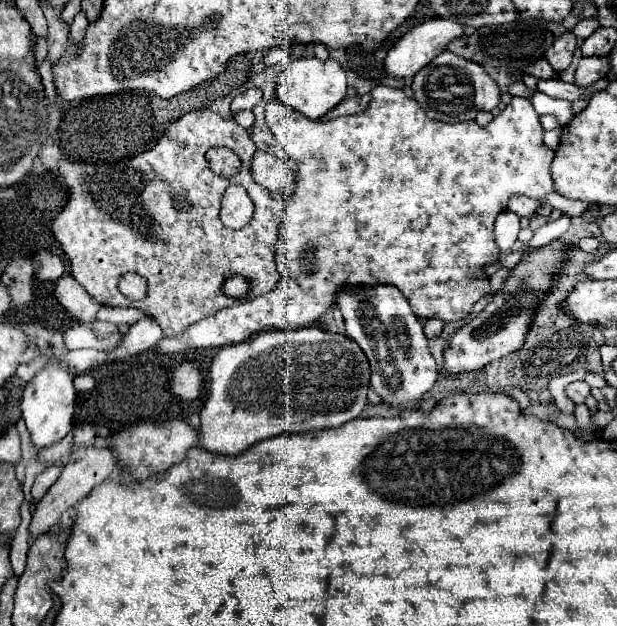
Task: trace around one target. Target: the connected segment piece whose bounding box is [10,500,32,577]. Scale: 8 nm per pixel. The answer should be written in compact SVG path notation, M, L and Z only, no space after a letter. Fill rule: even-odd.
M26 500L23 501L20 508L21 523L16 530L15 536L11 543L10 561L14 574L19 577L25 570L27 553L28 553L28 526L31 522L32 515L30 505Z

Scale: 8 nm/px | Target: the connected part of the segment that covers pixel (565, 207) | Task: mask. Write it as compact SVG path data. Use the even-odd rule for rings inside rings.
M550 195L544 203L546 205L552 205L554 209L558 209L558 211L570 215L570 217L572 215L580 215L580 209L586 207L586 203L582 203L582 201L570 201L570 199L562 197L562 195Z

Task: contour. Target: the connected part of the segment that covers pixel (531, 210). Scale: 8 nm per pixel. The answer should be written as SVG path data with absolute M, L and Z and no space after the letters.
M512 197L508 203L508 209L514 211L520 217L536 217L538 209L540 209L540 201L534 199L526 199L526 197Z

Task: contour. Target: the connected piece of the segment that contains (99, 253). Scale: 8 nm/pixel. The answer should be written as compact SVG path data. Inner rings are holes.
M198 109L168 123L154 149L140 153L138 157L132 157L128 161L90 165L60 159L58 181L66 187L68 201L62 213L54 217L52 231L70 259L74 279L100 305L136 307L148 311L160 323L166 337L176 337L190 323L196 323L202 317L210 317L220 309L242 301L252 301L254 297L274 289L274 285L278 283L278 271L274 265L274 241L278 241L278 225L282 223L282 213L288 201L272 197L254 181L254 177L250 177L250 157L254 155L254 151L256 145L250 139L250 133L242 129L234 119L224 119L210 109ZM216 145L228 147L240 157L242 171L236 177L224 179L208 169L204 155L210 147ZM232 183L242 185L250 193L256 207L256 219L240 231L232 231L220 221L220 199L226 187ZM130 271L142 275L148 281L148 295L142 301L128 299L118 291L120 277ZM234 275L244 275L246 279L250 279L250 293L244 299L232 299L222 289L224 281Z

